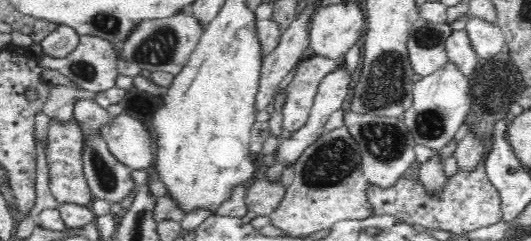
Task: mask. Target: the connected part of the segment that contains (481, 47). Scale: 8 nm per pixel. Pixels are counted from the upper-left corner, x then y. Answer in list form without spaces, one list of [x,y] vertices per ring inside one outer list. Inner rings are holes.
[[[470,16],[464,25],[464,30],[478,59],[490,59],[506,48],[504,35],[495,22]]]

